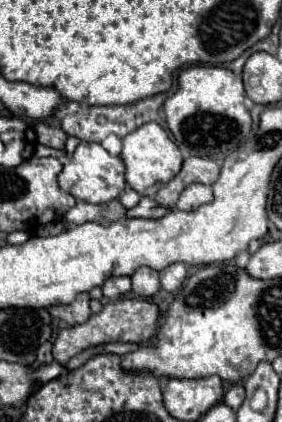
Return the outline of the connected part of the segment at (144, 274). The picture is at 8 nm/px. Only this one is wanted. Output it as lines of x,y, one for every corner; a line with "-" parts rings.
140,267
134,275
132,275
132,291
138,293
142,299
148,299
152,295
156,295
160,289
160,279
158,279
158,271
150,269
150,267

